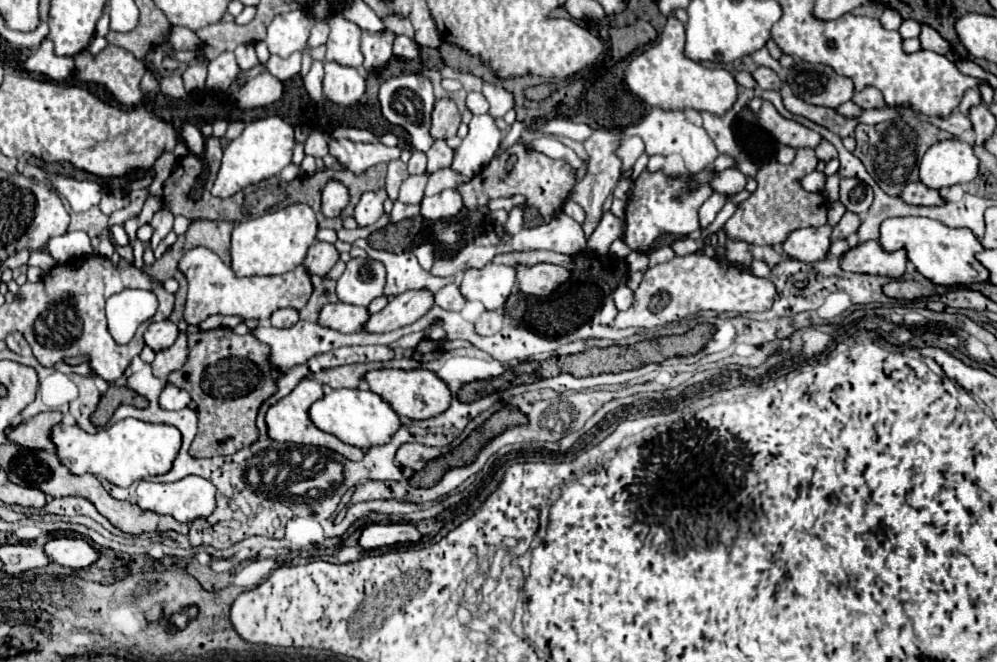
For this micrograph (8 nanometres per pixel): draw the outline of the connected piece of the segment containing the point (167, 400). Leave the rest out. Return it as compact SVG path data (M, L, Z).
M166 383L162 393L160 393L158 403L160 403L162 409L168 409L168 411L182 409L182 407L190 405L190 395L184 389L180 389L180 387L172 385L172 383Z

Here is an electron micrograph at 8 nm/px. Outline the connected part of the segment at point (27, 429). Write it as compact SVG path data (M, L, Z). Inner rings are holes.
M40 413L28 423L22 423L14 429L10 429L8 437L18 443L26 445L30 449L46 449L46 451L56 451L56 445L52 443L52 427L62 421L62 413Z

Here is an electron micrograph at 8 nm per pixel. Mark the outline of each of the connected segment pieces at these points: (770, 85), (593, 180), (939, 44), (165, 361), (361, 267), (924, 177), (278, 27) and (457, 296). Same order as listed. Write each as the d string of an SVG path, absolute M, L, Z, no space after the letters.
M758 67L754 73L752 73L754 81L758 83L760 89L780 89L782 87L782 79L768 67Z
M596 129L592 131L592 135L584 141L584 147L590 155L590 161L588 161L588 169L586 169L586 175L584 179L580 179L574 189L570 191L570 199L576 201L584 211L586 211L586 223L582 225L584 227L584 233L586 237L592 235L592 231L596 229L600 217L602 217L602 205L604 201L608 199L608 195L612 193L618 177L620 177L620 167L622 167L622 161L618 159L616 155L616 147L618 147L618 135L606 131L606 129Z
M922 25L922 33L920 33L920 43L922 49L930 49L934 53L946 55L950 51L950 45L946 39L940 37L940 33L934 33L934 29L930 29L928 25Z
M180 331L178 339L176 339L176 343L172 347L156 353L156 359L152 361L154 375L166 381L168 373L172 373L174 369L180 369L184 365L186 353L188 353L188 349L186 349L186 333Z
M350 259L346 271L336 281L336 297L342 303L370 305L384 291L386 269L374 259Z
M960 139L934 143L922 157L920 181L930 189L968 183L978 175L978 157L972 145Z
M294 9L290 13L274 17L266 37L270 53L288 57L294 51L304 51L314 23L314 15L306 9Z
M450 283L436 293L436 305L442 307L442 309L448 309L448 311L462 311L464 305L466 305L466 299L460 293L458 285Z

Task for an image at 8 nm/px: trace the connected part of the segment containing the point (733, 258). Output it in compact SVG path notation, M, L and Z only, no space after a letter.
M726 239L726 259L738 267L750 267L752 263L752 253L750 245L746 241L736 241L736 239Z

